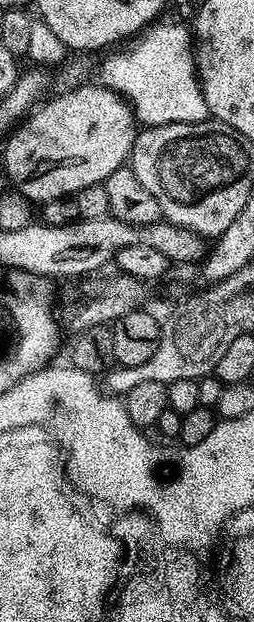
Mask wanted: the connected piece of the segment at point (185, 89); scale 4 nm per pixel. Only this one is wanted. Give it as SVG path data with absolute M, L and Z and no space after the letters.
M180 23L162 24L151 26L134 47L106 60L100 67L99 82L124 95L137 120L148 127L165 123L200 125L209 113L196 74L193 32Z

